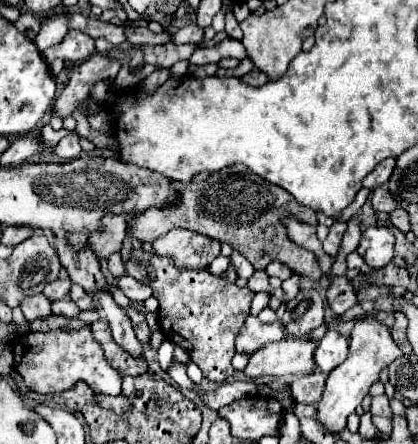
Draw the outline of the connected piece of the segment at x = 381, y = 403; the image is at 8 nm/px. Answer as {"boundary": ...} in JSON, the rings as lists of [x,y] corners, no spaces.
{"boundary":[[[383,394],[383,396],[373,396],[371,398],[371,414],[381,414],[381,416],[387,416],[391,418],[391,408],[389,408],[389,398]]]}

